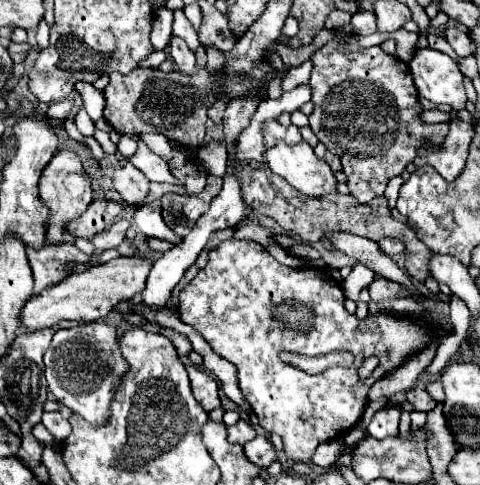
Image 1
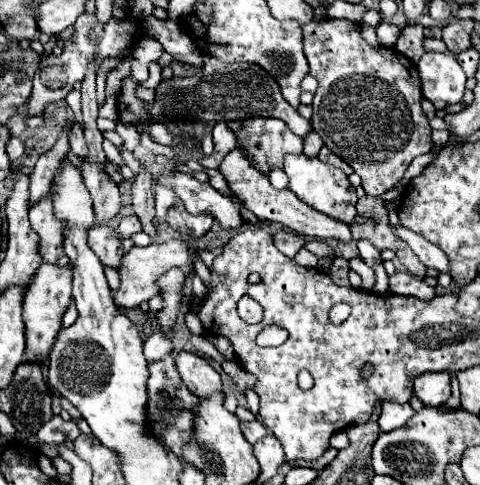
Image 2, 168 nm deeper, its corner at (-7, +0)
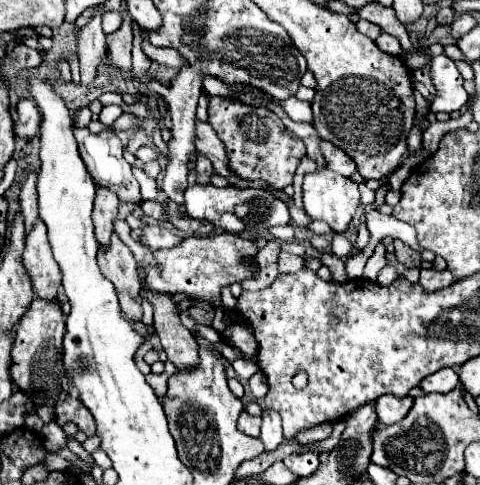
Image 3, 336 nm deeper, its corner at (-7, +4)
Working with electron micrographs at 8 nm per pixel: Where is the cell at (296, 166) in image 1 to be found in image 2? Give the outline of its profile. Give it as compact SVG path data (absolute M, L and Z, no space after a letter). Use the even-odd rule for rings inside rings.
M286 155L284 157L284 171L290 177L290 189L296 193L296 197L304 203L308 203L312 209L328 215L330 219L336 219L340 223L350 225L356 217L356 189L350 185L344 171L336 169L334 165L322 163L316 157L306 155Z

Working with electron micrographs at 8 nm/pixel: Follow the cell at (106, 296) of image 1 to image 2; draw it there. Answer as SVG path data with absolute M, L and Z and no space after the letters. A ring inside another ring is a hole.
M166 241L166 243L152 243L148 247L132 247L124 255L124 267L120 269L120 289L114 293L114 301L120 309L132 309L140 307L144 301L152 299L154 295L160 293L158 279L168 273L172 267L178 267L180 271L186 271L186 277L194 271L194 259L198 257L196 247L184 245L184 241Z

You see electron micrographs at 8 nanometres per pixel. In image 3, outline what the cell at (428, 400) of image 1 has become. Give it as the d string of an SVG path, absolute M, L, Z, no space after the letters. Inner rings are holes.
M440 369L438 373L432 373L422 379L420 389L424 393L450 393L458 385L458 375L454 369Z

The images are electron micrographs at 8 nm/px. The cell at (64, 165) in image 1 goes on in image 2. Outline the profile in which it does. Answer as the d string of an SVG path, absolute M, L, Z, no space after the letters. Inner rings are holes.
M50 195L42 199L38 205L30 209L30 225L32 231L40 237L40 255L46 263L64 267L68 263L68 257L62 251L62 223L54 219L52 215L52 201Z

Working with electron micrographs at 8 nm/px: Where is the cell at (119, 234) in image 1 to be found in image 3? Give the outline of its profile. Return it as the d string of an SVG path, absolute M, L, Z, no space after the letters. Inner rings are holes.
M144 201L142 205L140 205L140 211L142 211L142 215L146 215L146 217L152 217L152 219L168 219L166 217L166 211L164 211L164 205L162 203L156 203L156 201Z

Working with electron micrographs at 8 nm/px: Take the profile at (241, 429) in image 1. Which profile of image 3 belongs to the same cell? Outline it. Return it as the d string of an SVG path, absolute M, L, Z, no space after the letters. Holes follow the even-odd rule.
M246 411L240 413L240 419L238 419L238 429L250 437L258 437L260 435L260 423L262 419L260 417L252 417L248 415Z

